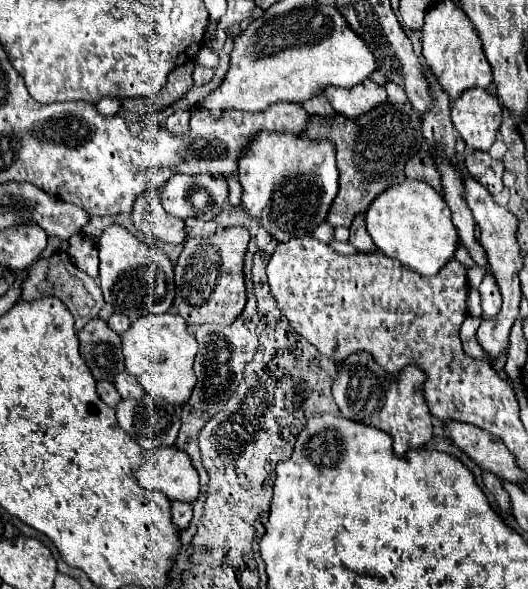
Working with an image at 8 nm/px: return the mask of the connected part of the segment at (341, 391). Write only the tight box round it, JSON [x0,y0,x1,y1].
[333,352,433,456]

